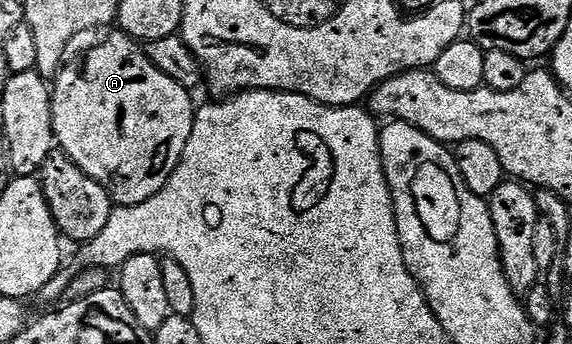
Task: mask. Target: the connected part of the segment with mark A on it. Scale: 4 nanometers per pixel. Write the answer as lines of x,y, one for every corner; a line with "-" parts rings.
119,30
113,32
113,36
108,36
101,44
94,45
77,64
65,63
60,71
56,73
54,83
51,85
52,125
54,126
59,151
66,153
86,175
94,178
94,182
102,185
112,195
113,205
131,206
154,198
154,194
158,194
158,190
162,190
162,186
166,186
170,174
174,174
174,170
182,158
182,150
186,150
186,142
190,142
190,130
192,129
194,115
193,93
178,82
174,82
174,78
162,74
162,70
158,70
158,66
154,66
154,62
150,62
147,51
132,37
125,36

